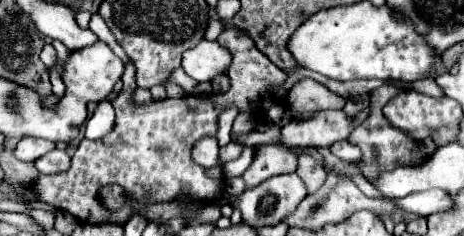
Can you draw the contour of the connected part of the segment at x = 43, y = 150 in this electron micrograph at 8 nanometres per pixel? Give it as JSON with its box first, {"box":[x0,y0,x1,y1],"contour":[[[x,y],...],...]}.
{"box":[16,137,56,163],"contour":[[[24,137],[18,147],[16,147],[16,157],[20,161],[26,163],[34,163],[36,159],[40,159],[42,155],[46,155],[48,151],[52,151],[56,145],[52,141],[46,139],[36,139],[36,137]]]}

